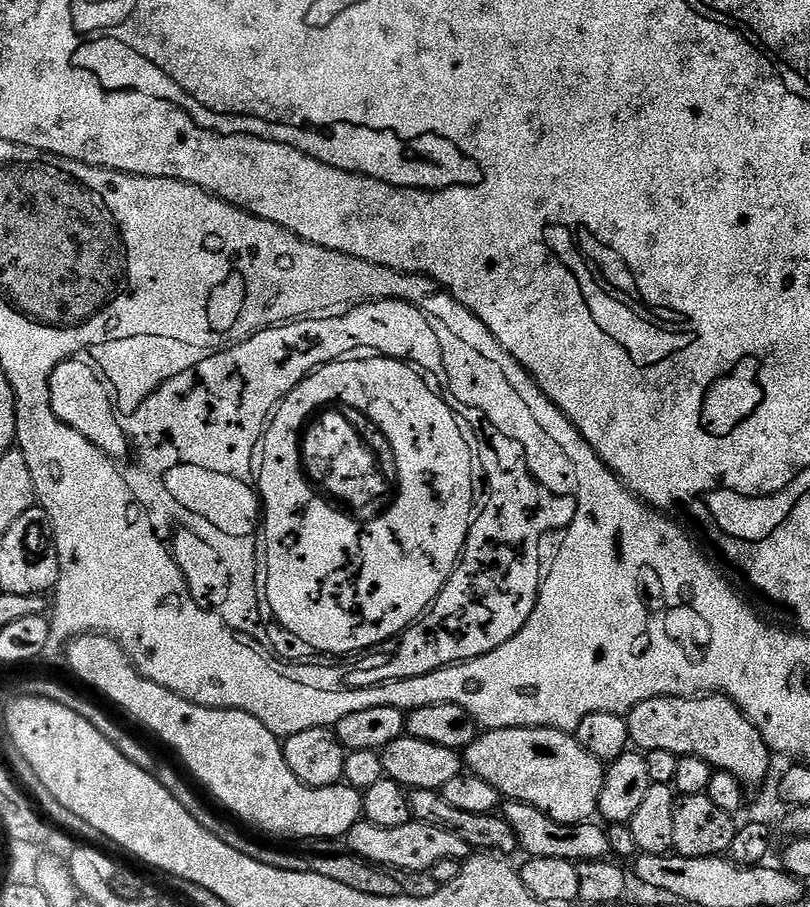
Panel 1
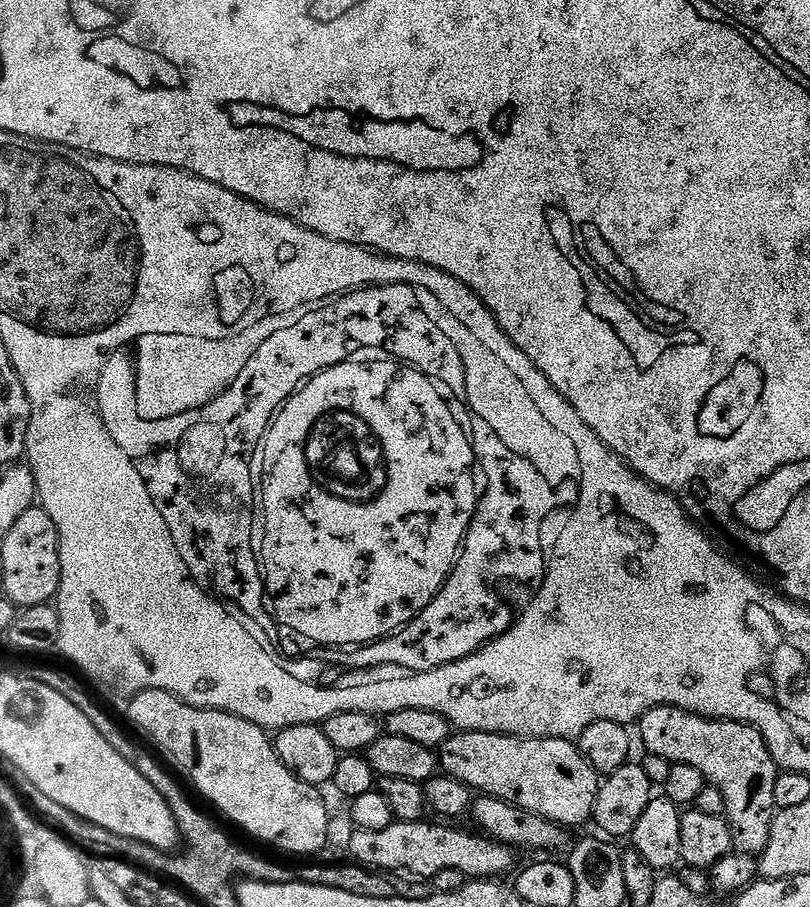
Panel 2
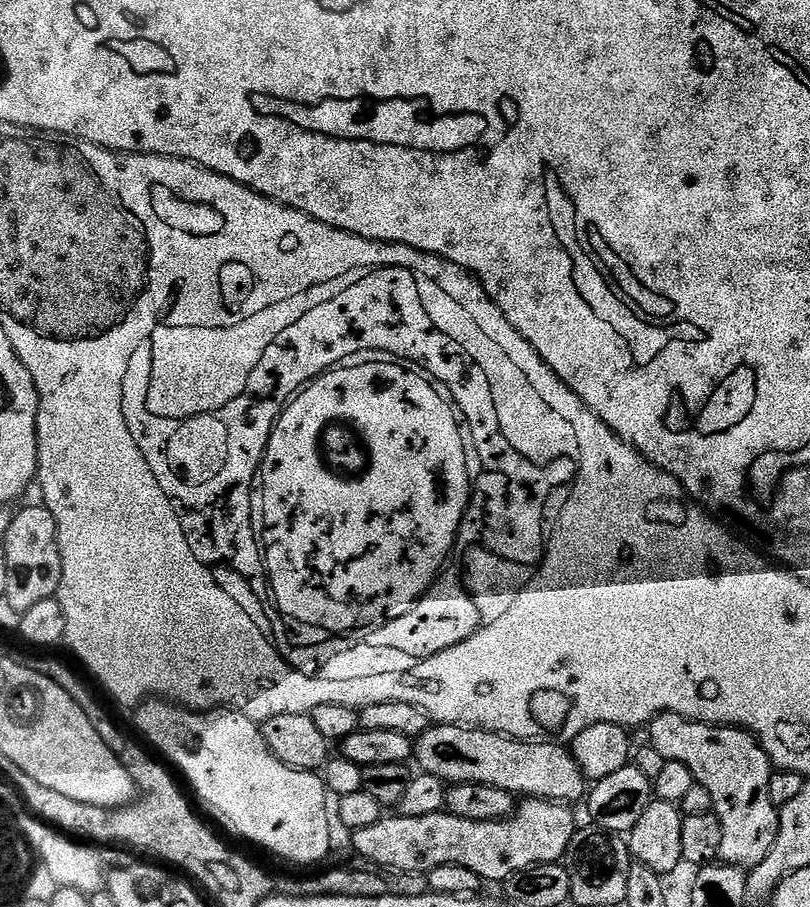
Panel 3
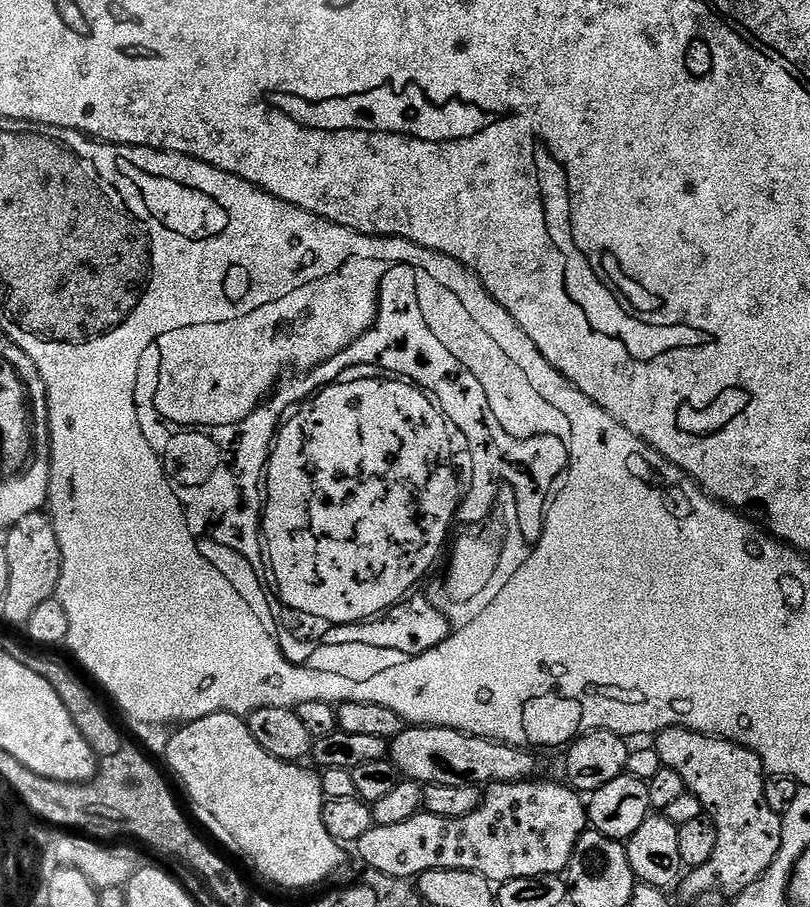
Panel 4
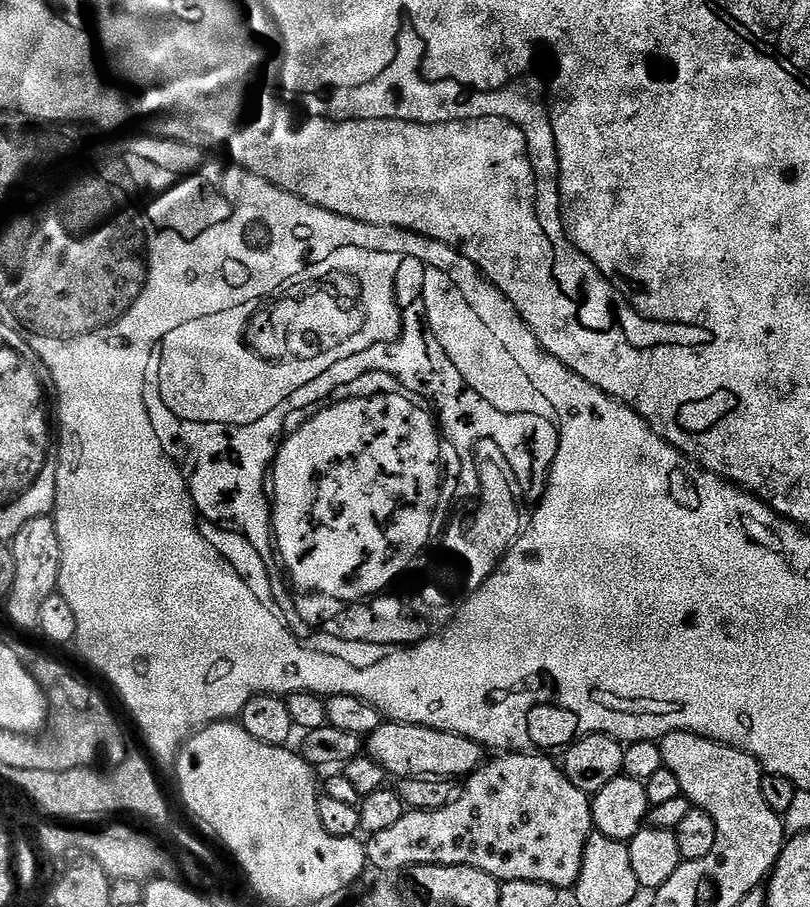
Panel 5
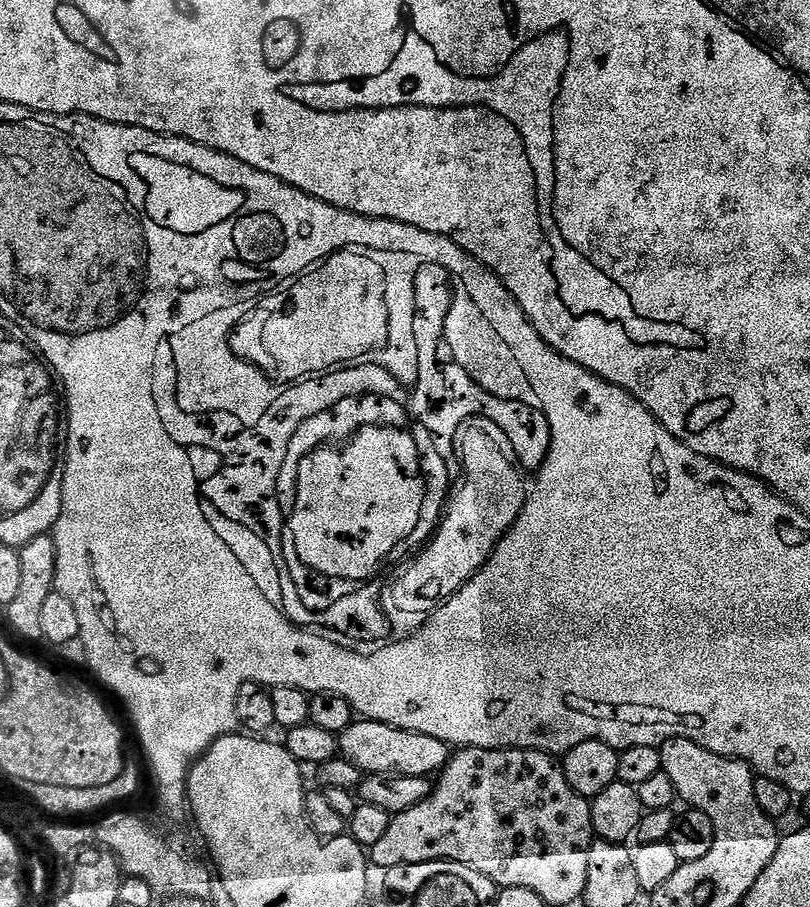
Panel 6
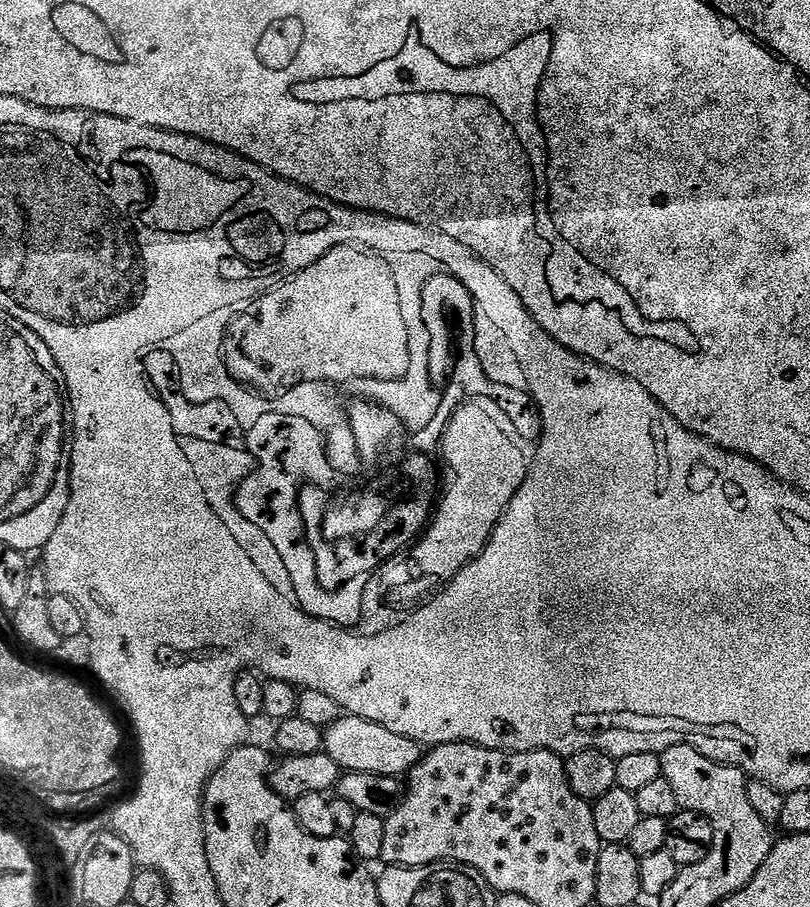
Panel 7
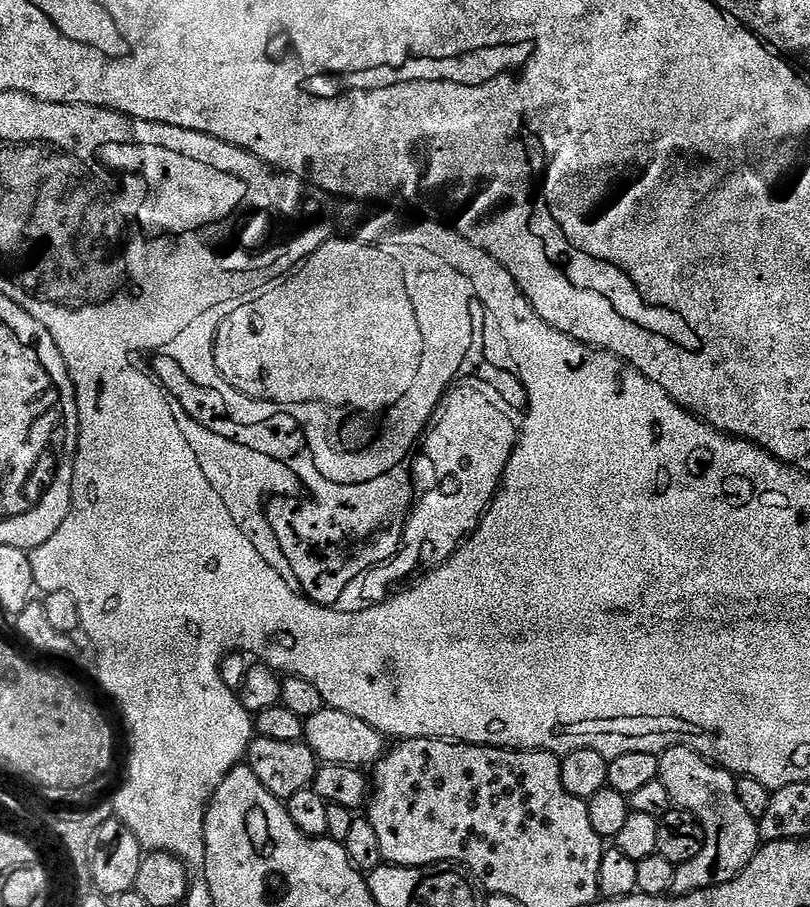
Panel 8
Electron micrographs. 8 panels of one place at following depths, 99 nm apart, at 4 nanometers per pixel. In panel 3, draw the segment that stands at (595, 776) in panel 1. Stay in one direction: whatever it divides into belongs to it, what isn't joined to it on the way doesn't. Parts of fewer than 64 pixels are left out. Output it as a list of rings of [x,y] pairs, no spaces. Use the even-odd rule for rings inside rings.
[[[436,724],[435,726],[429,726],[426,731],[424,731],[423,734],[421,734],[418,739],[415,741],[414,744],[414,764],[417,764],[417,769],[419,769],[420,772],[429,772],[430,774],[434,774],[438,778],[442,778],[445,780],[449,785],[455,786],[457,784],[481,784],[482,786],[498,786],[498,790],[506,790],[507,792],[511,792],[513,797],[516,798],[531,798],[533,800],[554,800],[557,802],[573,802],[572,800],[576,800],[585,795],[586,792],[586,781],[584,778],[584,775],[582,774],[582,770],[578,766],[578,762],[575,760],[575,758],[572,757],[571,751],[563,743],[560,742],[543,742],[544,744],[532,744],[536,742],[529,742],[528,740],[513,740],[510,736],[501,736],[498,732],[483,732],[480,728],[470,728],[467,726],[461,726],[459,724]]]

